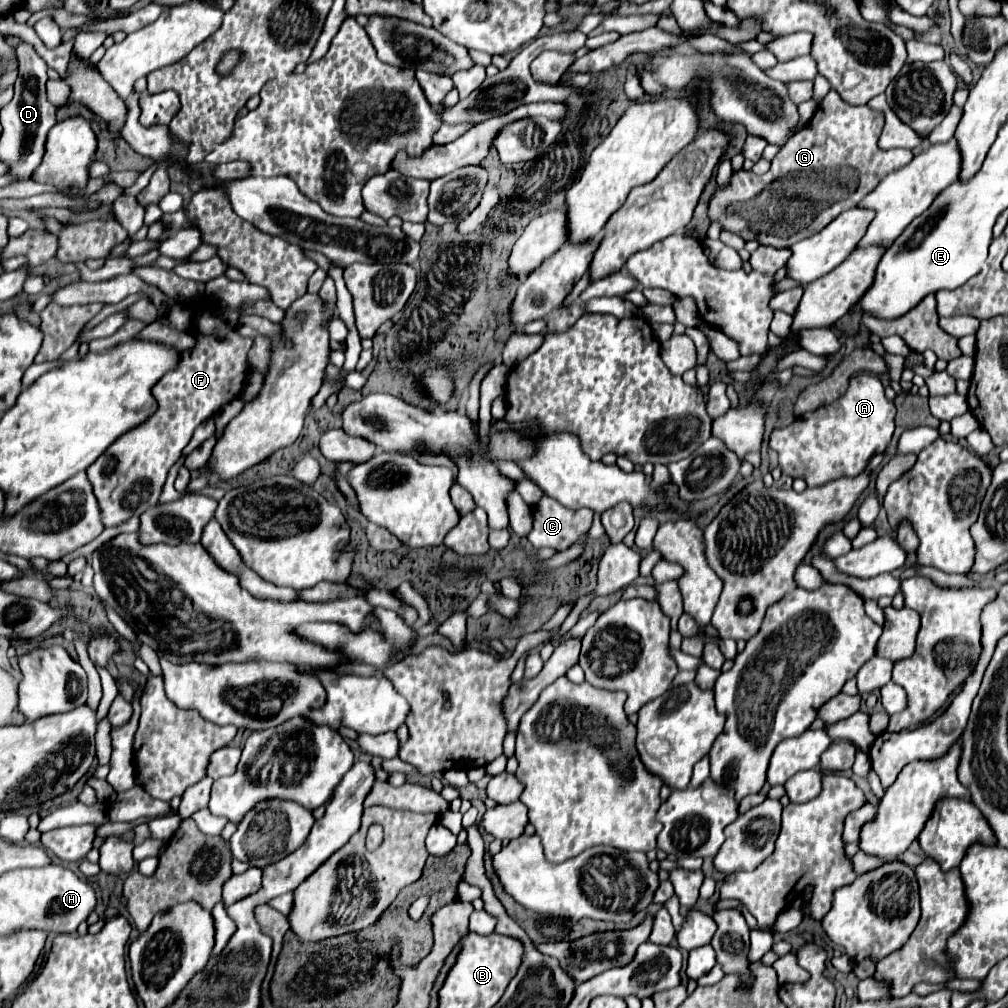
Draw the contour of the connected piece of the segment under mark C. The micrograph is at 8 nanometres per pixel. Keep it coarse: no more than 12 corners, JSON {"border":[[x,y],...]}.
{"border":[[542,496],[532,506],[534,548],[566,550],[594,512]]}

